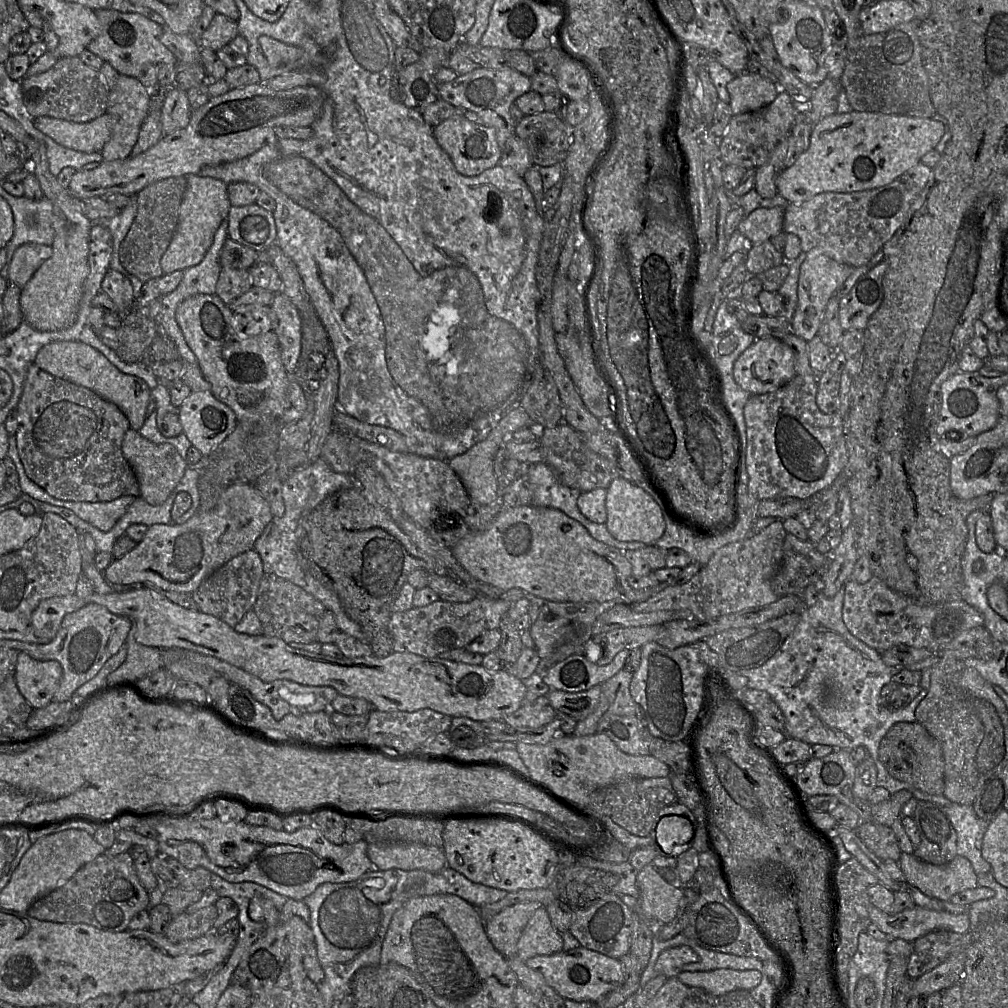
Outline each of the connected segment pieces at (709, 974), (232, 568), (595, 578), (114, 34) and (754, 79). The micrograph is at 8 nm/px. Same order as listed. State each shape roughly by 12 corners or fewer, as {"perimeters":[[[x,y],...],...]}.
{"perimeters":[[[754,970],[680,972],[675,978],[713,996],[750,991],[761,982]],[[251,549],[208,575],[191,596],[234,627],[264,574]],[[503,509],[451,551],[533,599],[641,603],[623,552],[557,509]],[[94,10],[88,51],[139,78],[178,59],[164,26],[138,13]],[[743,71],[726,85],[730,115],[761,109],[777,83]]]}

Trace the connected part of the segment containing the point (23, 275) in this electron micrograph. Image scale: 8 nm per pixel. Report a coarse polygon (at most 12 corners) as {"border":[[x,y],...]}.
{"border":[[19,246],[8,269],[9,283],[22,289],[43,262],[51,246]]}

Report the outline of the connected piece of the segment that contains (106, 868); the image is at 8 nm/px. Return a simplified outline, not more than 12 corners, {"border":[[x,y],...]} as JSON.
{"border":[[131,853],[104,854],[35,901],[41,921],[123,932],[150,907]]}

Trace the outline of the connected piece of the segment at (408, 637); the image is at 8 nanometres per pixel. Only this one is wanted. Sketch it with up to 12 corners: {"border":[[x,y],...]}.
{"border":[[510,601],[392,613],[394,652],[433,658],[499,629]]}

